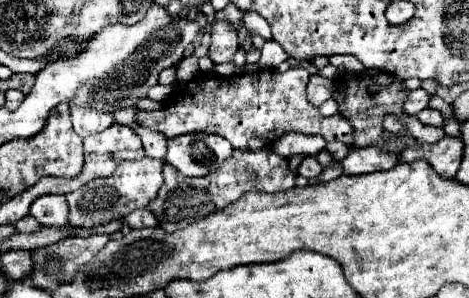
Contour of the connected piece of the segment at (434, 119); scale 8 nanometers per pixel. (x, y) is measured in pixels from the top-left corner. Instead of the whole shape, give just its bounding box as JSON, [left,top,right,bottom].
[418,109,444,127]

